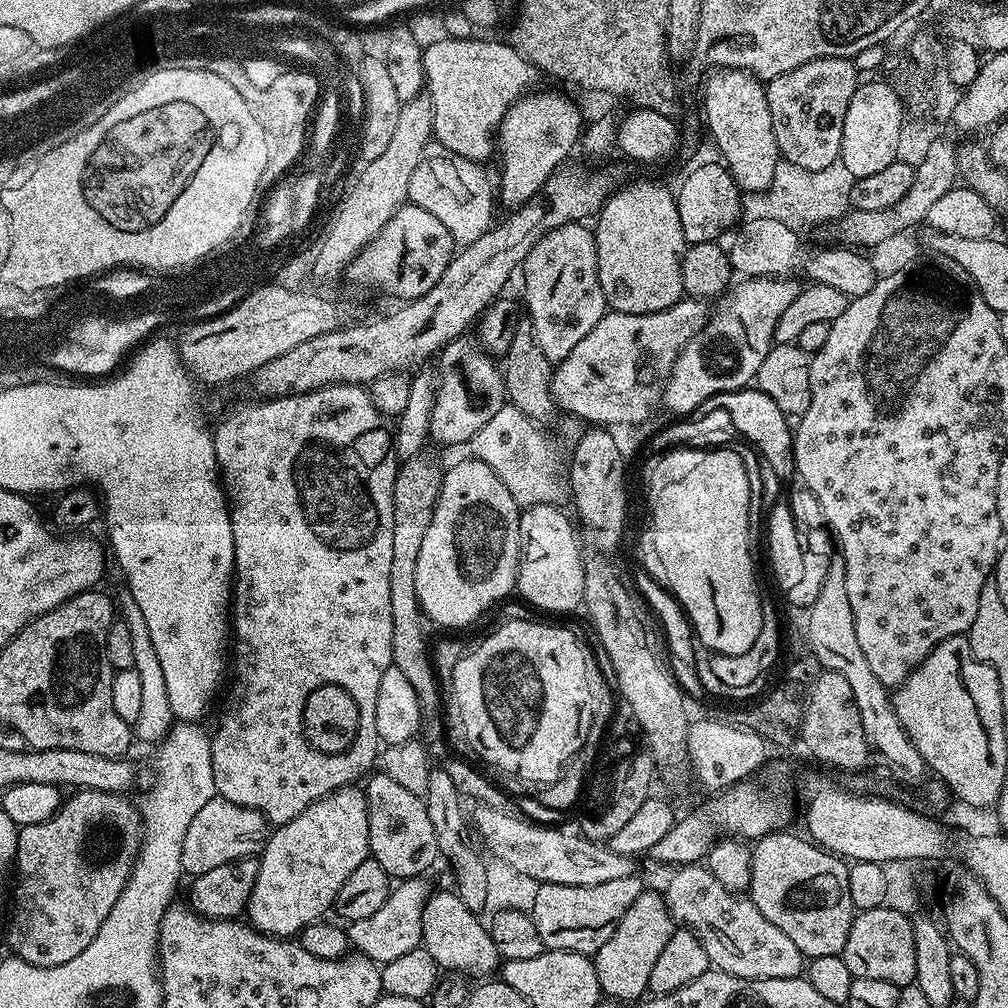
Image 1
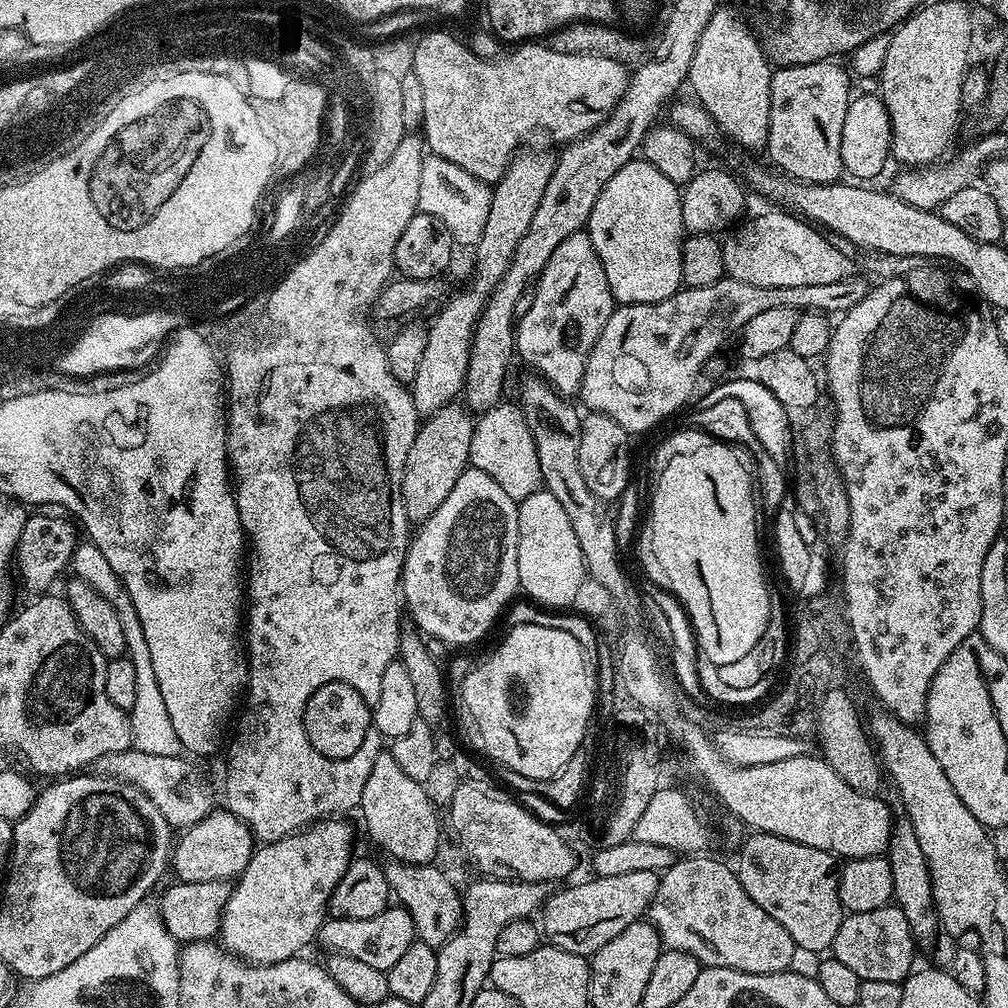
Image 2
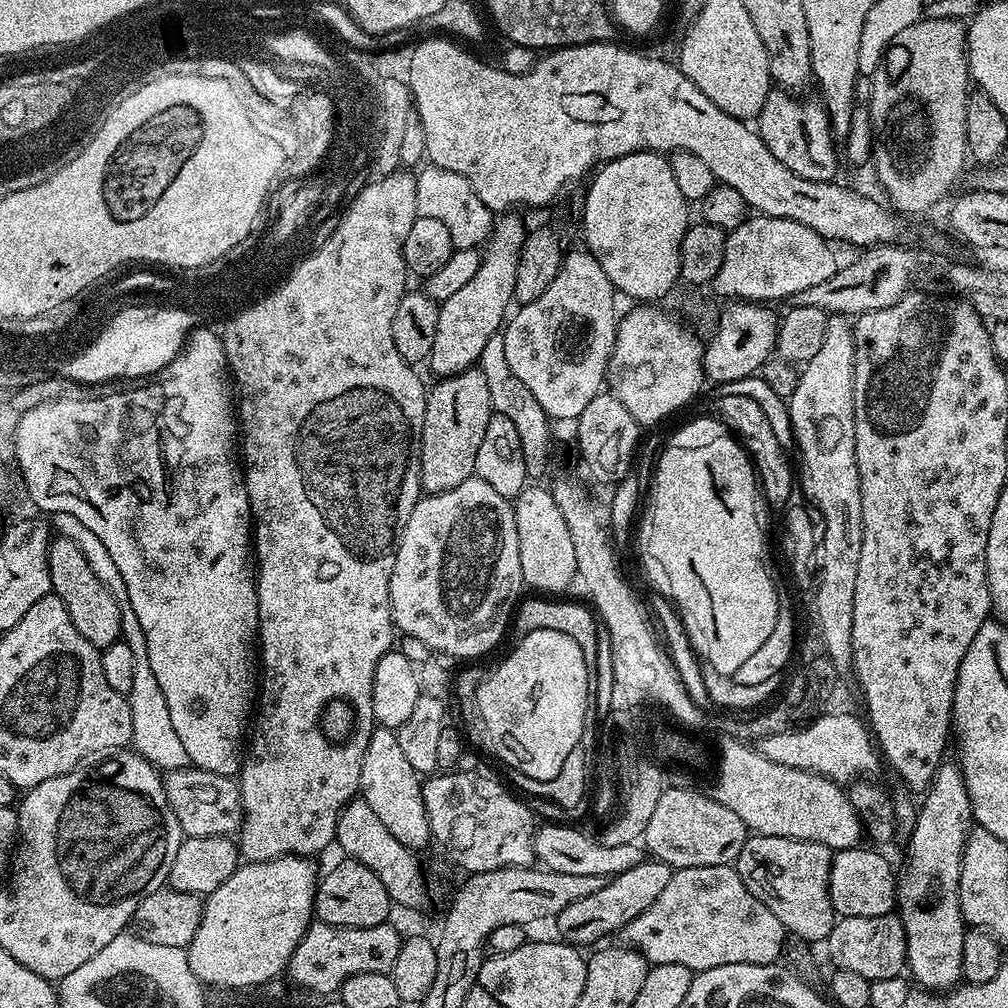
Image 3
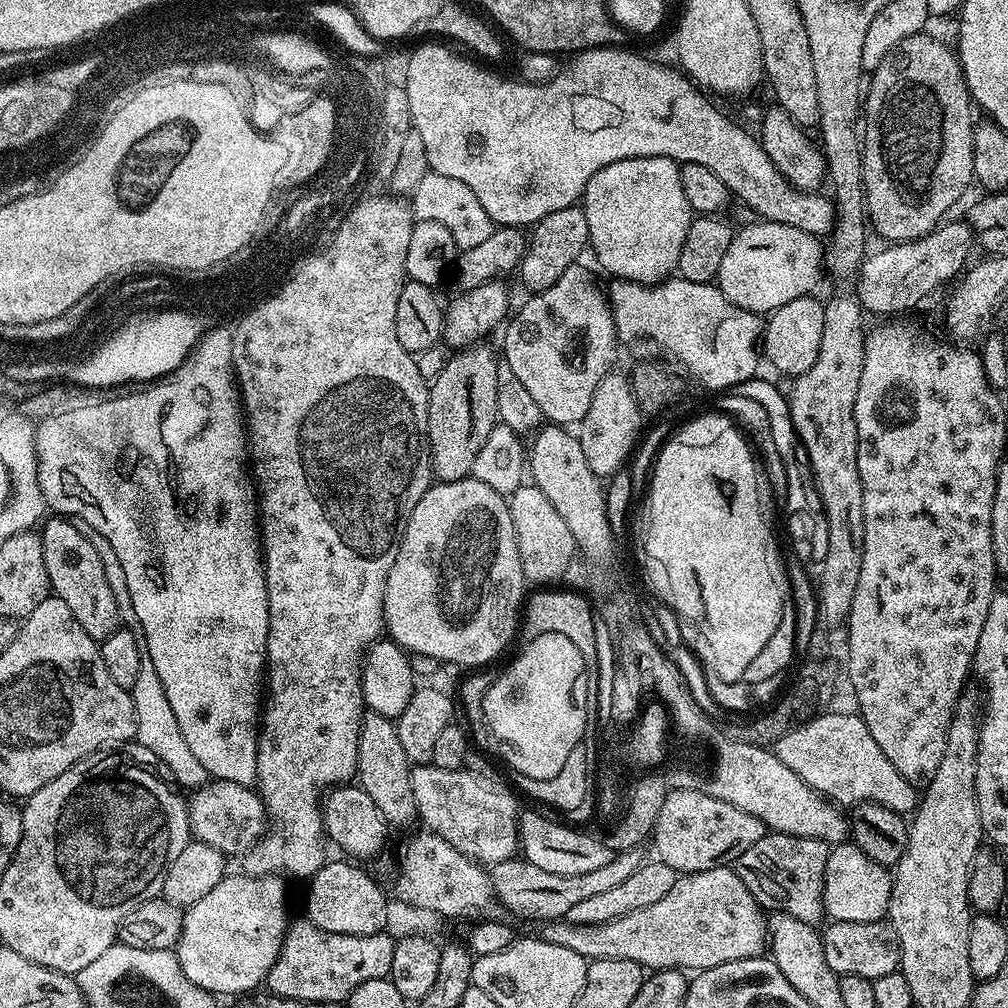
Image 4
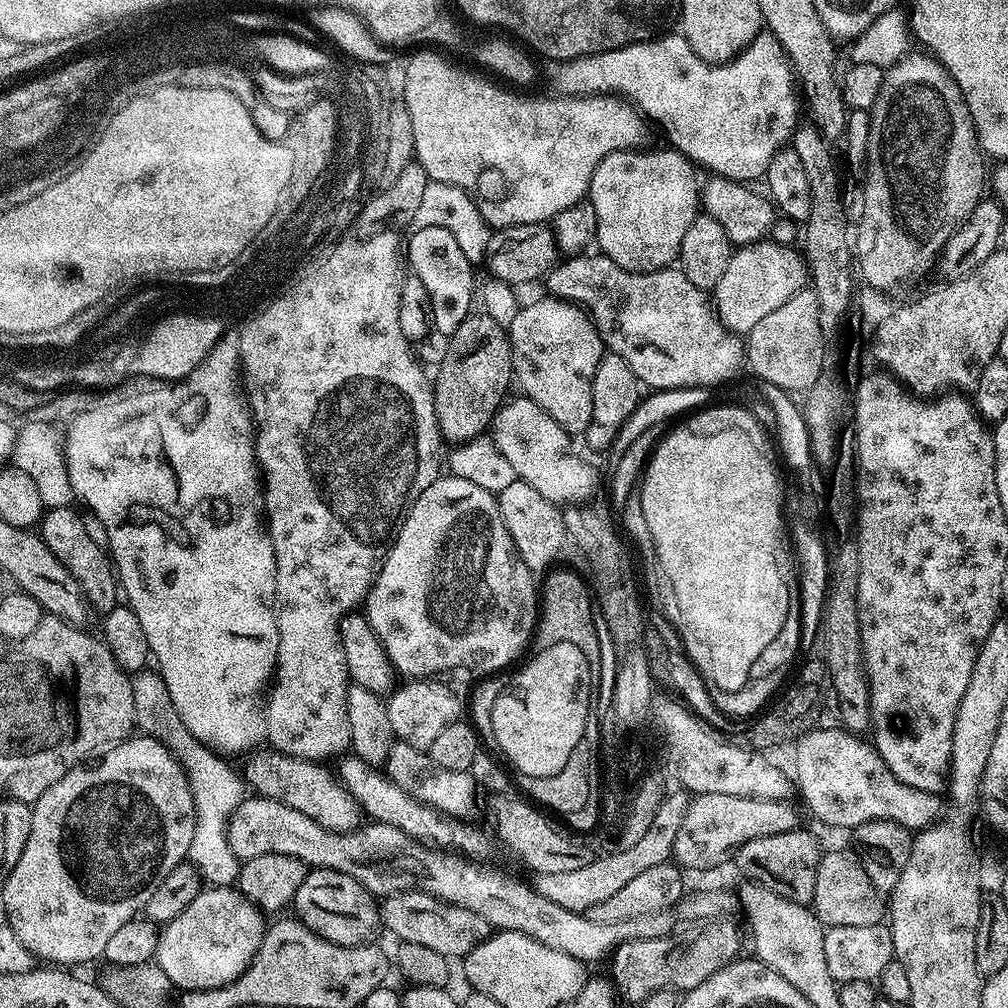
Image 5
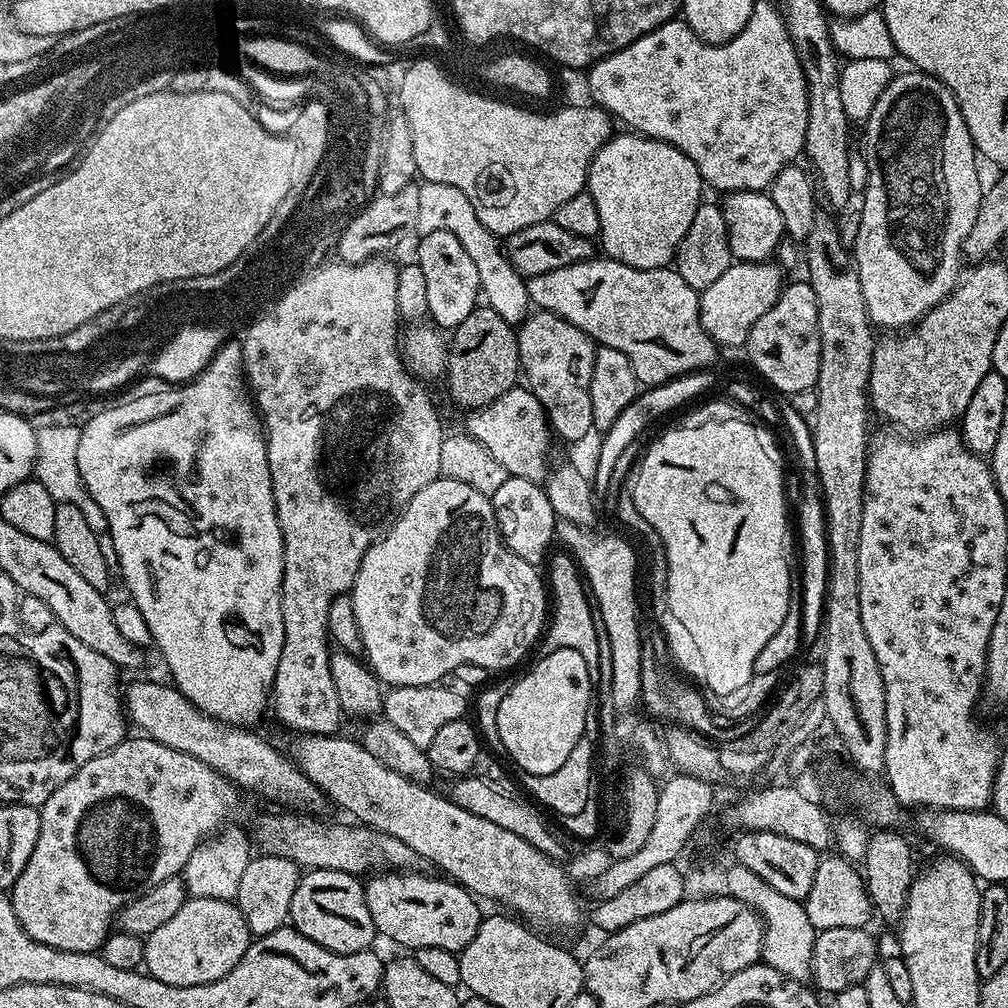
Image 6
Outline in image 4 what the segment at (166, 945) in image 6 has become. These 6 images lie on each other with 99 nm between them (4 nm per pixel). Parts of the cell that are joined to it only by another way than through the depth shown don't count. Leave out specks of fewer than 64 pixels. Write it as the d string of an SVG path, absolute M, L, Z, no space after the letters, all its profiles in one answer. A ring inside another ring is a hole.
M228 874L210 894L198 898L184 912L180 939L174 949L182 974L194 986L221 997L239 997L251 993L248 991L259 984L261 987L280 953L290 923L289 917L284 917L284 884L279 876Z

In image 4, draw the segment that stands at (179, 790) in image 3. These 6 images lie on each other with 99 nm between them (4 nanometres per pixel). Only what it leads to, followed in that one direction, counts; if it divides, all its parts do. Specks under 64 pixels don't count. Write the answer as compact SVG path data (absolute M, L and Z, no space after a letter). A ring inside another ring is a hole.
M212 780L204 787L195 789L191 796L188 804L191 835L206 846L214 846L214 850L224 853L225 857L243 857L244 853L258 843L269 827L270 817L263 799L252 788L238 782Z

